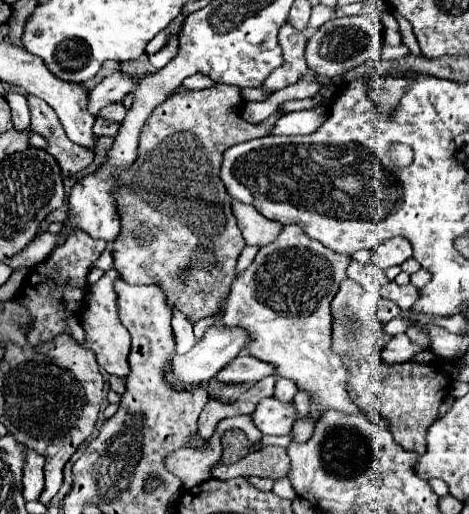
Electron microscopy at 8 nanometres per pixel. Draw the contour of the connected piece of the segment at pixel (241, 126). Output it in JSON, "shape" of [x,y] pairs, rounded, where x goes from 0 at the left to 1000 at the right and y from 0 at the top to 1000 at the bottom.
{"shape":[[[458,165],[458,169],[446,169],[446,173],[433,173],[433,177],[382,177],[373,185],[360,185],[352,193],[352,200],[343,200],[330,216],[326,216],[326,228],[318,228],[309,251],[301,251],[301,282],[292,290],[292,313],[279,321],[279,329],[267,329],[258,337],[249,337],[249,403],[258,407],[258,453],[249,457],[249,469],[241,469],[241,519],[258,531],[258,543],[271,547],[271,551],[335,551],[352,578],[356,578],[356,589],[360,593],[373,593],[377,601],[386,601],[390,609],[399,609],[399,617],[420,628],[424,621],[433,617],[446,617],[454,609],[463,609],[467,593],[480,589],[484,574],[488,574],[488,562],[493,562],[493,551],[501,543],[501,512],[505,512],[505,500],[514,492],[514,484],[522,481],[522,465],[514,461],[514,449],[505,442],[505,430],[501,430],[501,418],[497,418],[497,407],[493,407],[493,383],[484,375],[480,383],[480,360],[467,344],[467,325],[471,325],[471,309],[475,309],[475,294],[488,290],[493,282],[505,282],[505,278],[518,278],[518,274],[535,274],[544,267],[565,267],[578,259],[586,235],[599,228],[599,224],[574,224],[565,235],[557,235],[552,243],[535,243],[527,235],[514,232],[514,224],[505,224],[505,204],[514,200],[514,181],[510,181],[510,169],[501,165]]]}

